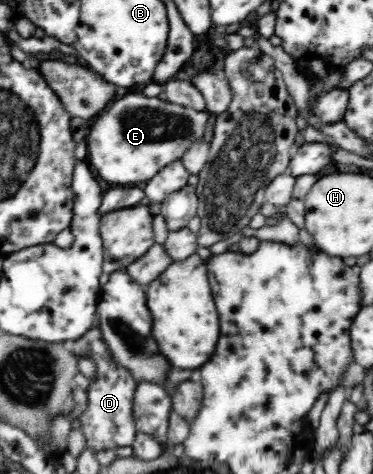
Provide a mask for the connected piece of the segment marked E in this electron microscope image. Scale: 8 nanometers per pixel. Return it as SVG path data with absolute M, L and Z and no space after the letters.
M138 89L122 91L92 122L87 149L91 168L105 186L142 186L165 166L180 161L192 143L203 141L210 122L208 110L194 110L158 97L144 97Z

